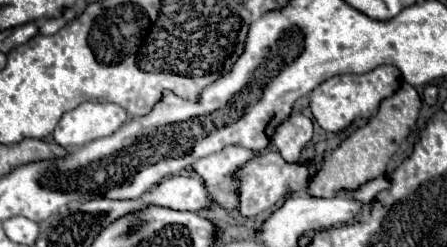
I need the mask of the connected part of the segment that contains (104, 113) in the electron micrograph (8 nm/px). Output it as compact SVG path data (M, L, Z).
M87 101L61 117L53 137L61 147L79 147L115 133L125 121L127 111L119 105Z

